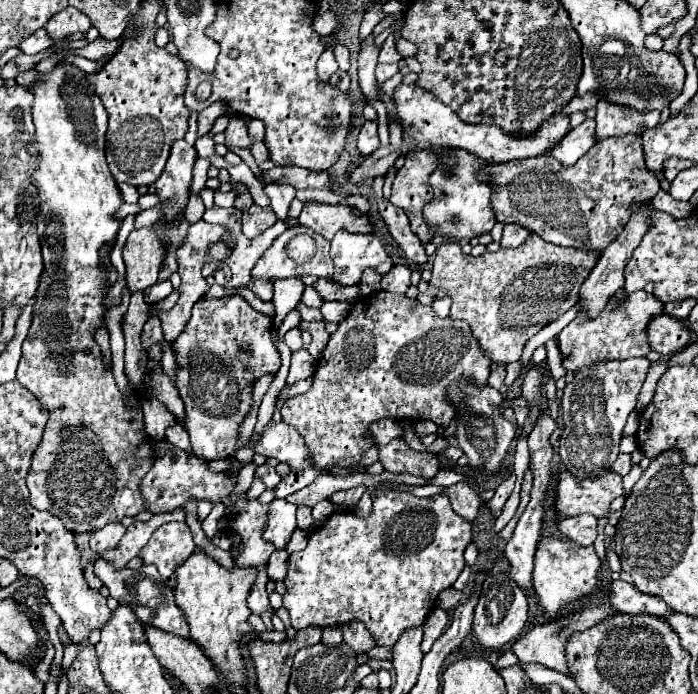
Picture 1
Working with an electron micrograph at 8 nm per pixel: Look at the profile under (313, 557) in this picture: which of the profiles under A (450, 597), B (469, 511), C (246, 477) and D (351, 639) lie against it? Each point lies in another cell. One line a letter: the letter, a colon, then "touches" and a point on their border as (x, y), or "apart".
A: touches (439, 594)
B: touches (454, 509)
C: apart
D: touches (365, 627)

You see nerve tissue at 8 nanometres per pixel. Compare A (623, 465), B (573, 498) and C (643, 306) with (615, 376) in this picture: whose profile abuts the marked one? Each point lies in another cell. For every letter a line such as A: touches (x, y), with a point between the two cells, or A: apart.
A: touches (614, 461)
B: touches (586, 477)
C: touches (610, 359)

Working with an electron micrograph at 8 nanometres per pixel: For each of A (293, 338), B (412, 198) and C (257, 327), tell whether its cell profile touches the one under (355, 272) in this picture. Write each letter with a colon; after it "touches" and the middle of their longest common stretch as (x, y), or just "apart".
A: apart
B: apart
C: apart

